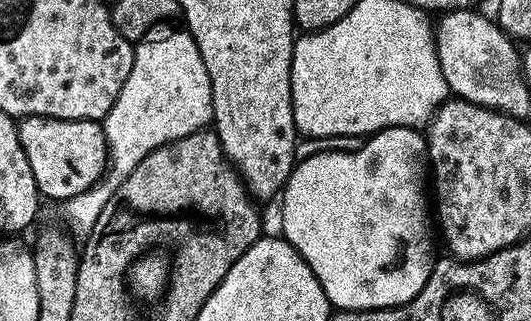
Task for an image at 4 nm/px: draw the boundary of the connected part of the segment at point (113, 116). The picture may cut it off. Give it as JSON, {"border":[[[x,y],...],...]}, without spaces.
{"border":[[[179,29],[160,41],[147,39],[137,44],[132,73],[128,73],[124,89],[120,89],[112,109],[101,120],[108,152],[106,174],[92,189],[65,200],[69,230],[93,232],[103,218],[102,210],[111,206],[118,186],[136,165],[140,165],[140,161],[144,161],[144,157],[148,157],[148,153],[180,137],[209,128],[213,118],[208,69],[204,69],[200,49],[196,49],[196,41],[189,31]]]}

